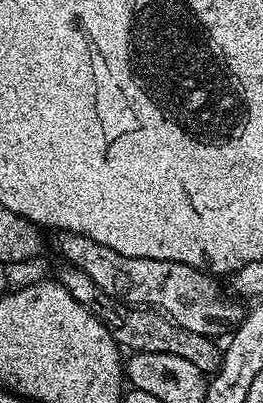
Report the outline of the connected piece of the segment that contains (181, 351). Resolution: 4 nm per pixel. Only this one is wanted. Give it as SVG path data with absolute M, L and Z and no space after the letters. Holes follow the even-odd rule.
M65 266L59 275L59 283L83 306L87 306L104 322L113 336L113 340L122 349L134 352L158 352L159 354L176 354L179 358L187 358L194 366L206 374L217 372L219 365L219 348L213 344L210 337L203 334L195 334L195 330L187 330L179 326L174 320L170 320L164 312L155 308L142 308L122 304L120 300L111 298L83 274L83 270L72 266ZM129 348L129 349L128 349Z

